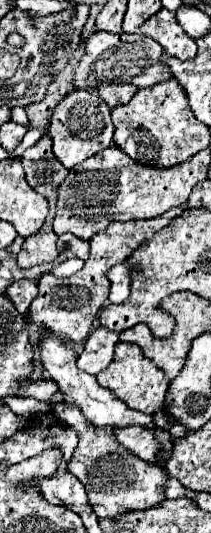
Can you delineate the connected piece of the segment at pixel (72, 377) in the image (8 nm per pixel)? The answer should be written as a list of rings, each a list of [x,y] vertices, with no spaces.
[[[42,338],[40,346],[42,346],[42,364],[48,370],[50,378],[58,384],[58,390],[66,396],[64,404],[74,404],[76,408],[80,408],[80,412],[86,416],[86,420],[90,420],[90,424],[94,424],[94,426],[120,426],[120,428],[144,426],[144,428],[150,428],[154,432],[154,438],[160,442],[156,462],[166,464],[166,460],[170,458],[170,452],[172,452],[172,436],[170,436],[170,432],[162,432],[162,428],[158,428],[154,424],[152,416],[129,408],[122,400],[118,400],[110,390],[102,388],[96,382],[94,376],[78,370],[76,368],[76,350],[72,350],[70,346],[62,344],[56,338]]]

